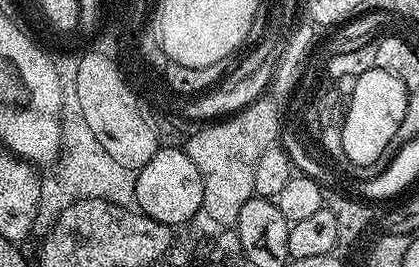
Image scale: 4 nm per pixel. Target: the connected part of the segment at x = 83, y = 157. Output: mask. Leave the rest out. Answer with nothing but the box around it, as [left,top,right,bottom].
[38,99,135,221]

